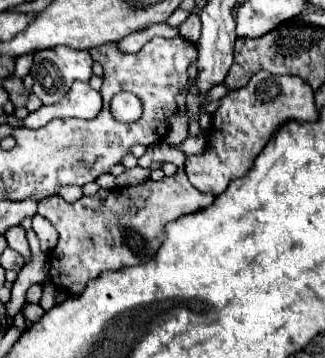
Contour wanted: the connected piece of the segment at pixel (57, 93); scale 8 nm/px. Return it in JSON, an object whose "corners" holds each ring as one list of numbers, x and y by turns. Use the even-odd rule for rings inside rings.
{"corners":[[66,46,40,50,34,56,34,66,30,70,30,76,34,78,32,92,42,104,56,104,66,96,72,82,90,80,92,64,86,50,72,50]]}

